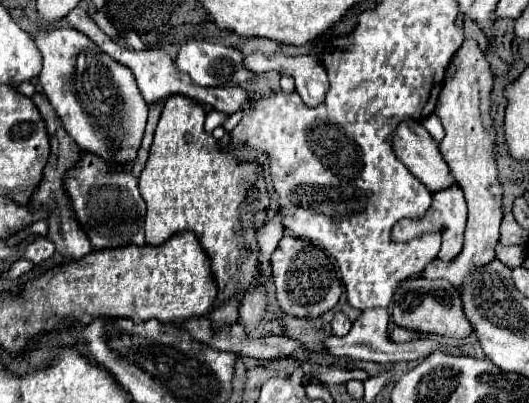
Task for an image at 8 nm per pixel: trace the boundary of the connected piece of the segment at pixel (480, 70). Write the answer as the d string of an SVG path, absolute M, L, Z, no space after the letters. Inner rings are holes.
M474 38L464 40L460 50L456 52L454 66L454 76L444 84L434 112L446 130L446 136L440 142L440 152L446 158L446 164L450 166L450 172L468 202L468 226L462 252L452 262L442 262L438 258L432 260L430 266L426 266L424 270L424 278L446 278L458 288L460 282L470 276L474 268L488 264L496 256L494 246L500 238L504 190L496 166L496 130L490 116L490 92L494 80L490 64Z

